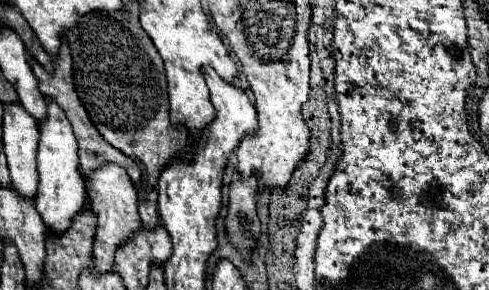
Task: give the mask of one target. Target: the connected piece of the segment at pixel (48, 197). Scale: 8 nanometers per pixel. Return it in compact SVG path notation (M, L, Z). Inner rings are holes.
M54 99L48 101L48 115L38 123L40 127L40 145L38 145L38 193L36 193L36 209L40 217L44 219L46 227L54 233L60 233L66 229L76 215L78 207L86 201L86 187L78 165L78 145L76 137L70 129L70 121L66 121L66 115L62 113L60 105L54 105Z

